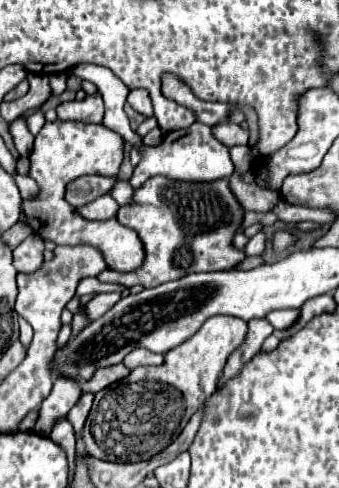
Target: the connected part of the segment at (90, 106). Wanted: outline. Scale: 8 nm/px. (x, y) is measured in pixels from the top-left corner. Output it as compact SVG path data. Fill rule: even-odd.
M96 91L94 95L88 95L84 101L76 103L60 103L56 107L58 119L72 119L72 121L84 121L84 123L102 123L104 119L104 101L102 95Z

